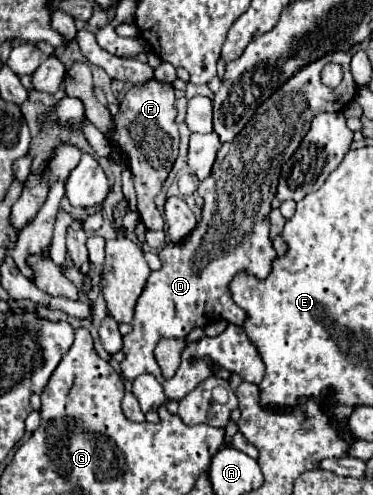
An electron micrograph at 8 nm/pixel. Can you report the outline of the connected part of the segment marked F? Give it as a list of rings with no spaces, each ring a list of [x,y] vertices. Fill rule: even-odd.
[[[155,78],[139,86],[135,84],[121,100],[119,112],[113,116],[111,144],[123,152],[125,162],[133,174],[137,210],[147,230],[163,230],[165,224],[161,212],[155,206],[155,196],[159,194],[163,182],[167,180],[179,152],[179,128],[175,116],[177,108],[173,88]]]

